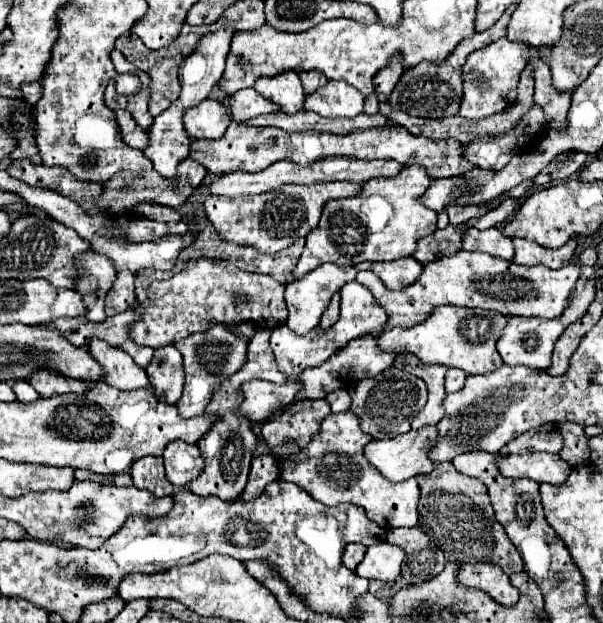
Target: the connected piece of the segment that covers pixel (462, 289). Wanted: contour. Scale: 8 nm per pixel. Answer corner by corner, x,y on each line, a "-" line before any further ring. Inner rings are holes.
459,251
453,253
451,257
443,257
439,261
427,263
423,265
423,273
411,283
407,285
407,289
387,289
383,285
383,281
371,273
371,271
359,271
357,273
357,281
363,283
375,297
375,301
385,309
387,313
387,325
383,327
383,331
387,331
389,327
413,327
419,325
421,321
425,321
435,307
439,305
455,305
455,307
479,307
479,309
493,309
503,313
505,317
543,317
543,319
553,319
559,317
563,313
563,309
567,307
569,295
577,283
577,279
581,277
581,265
567,265
563,269
549,269
543,265
535,265
535,267
523,267
523,265
515,265
509,261
503,261
499,257
491,257
487,253
475,253
475,251

